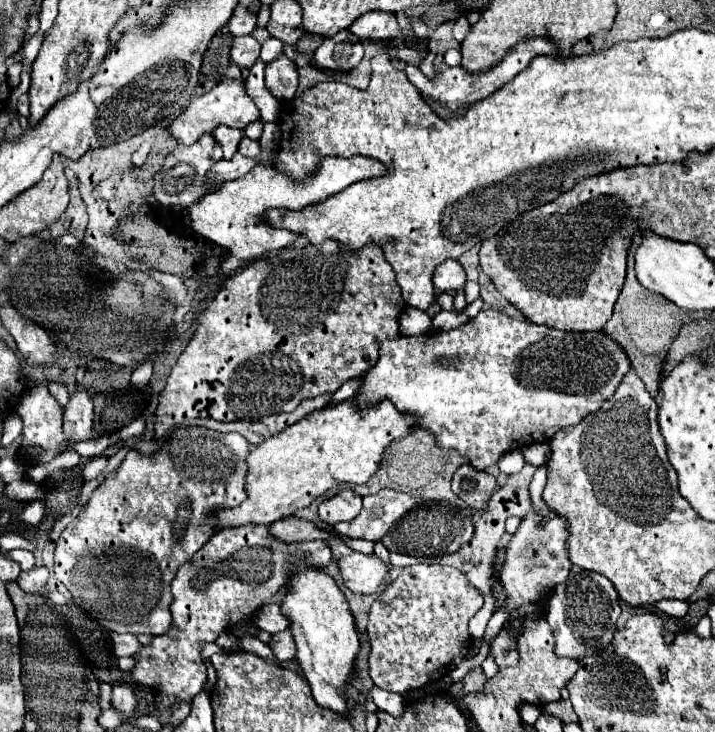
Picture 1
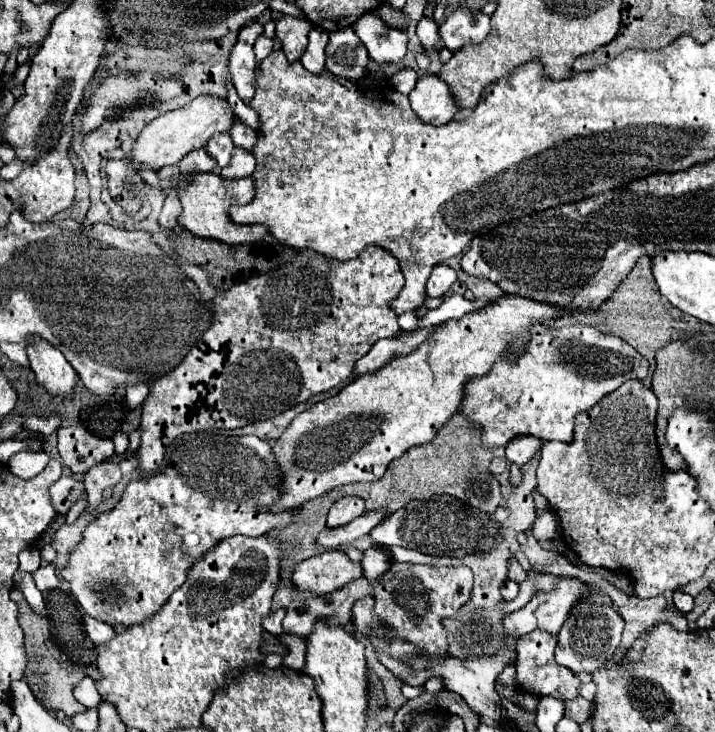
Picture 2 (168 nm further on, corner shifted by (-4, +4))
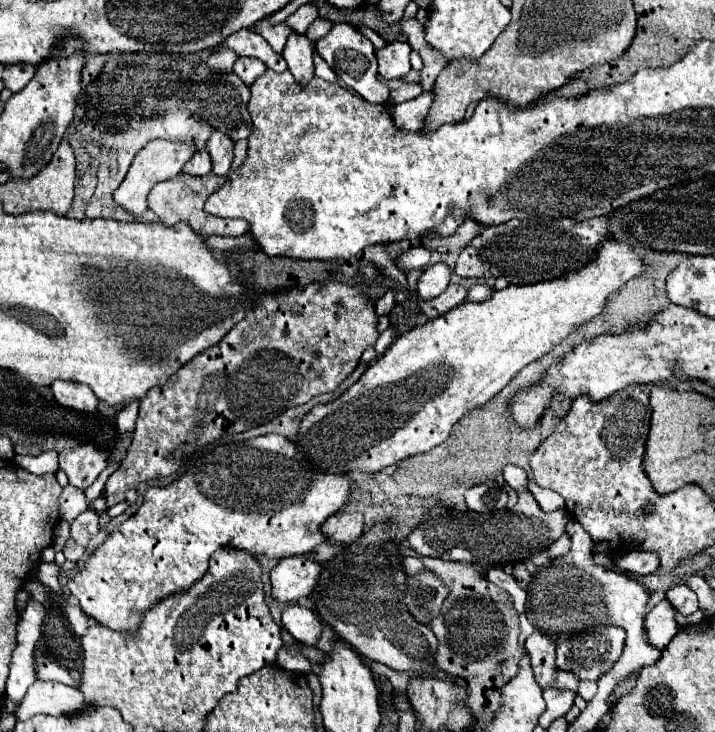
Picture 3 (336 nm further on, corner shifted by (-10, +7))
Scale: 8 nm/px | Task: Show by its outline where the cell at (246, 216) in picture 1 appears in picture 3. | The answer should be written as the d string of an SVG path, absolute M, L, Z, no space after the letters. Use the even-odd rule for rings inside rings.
M178 174L172 180L164 180L164 182L156 184L150 190L148 208L158 216L158 222L164 224L164 226L172 226L172 224L184 220L184 222L188 222L192 226L194 232L204 234L204 236L212 236L212 234L218 234L218 236L242 236L242 234L248 232L248 222L216 218L216 216L208 216L204 212L204 202L222 184L224 184L224 176L220 178L216 174L208 174L208 176L184 176L184 174Z

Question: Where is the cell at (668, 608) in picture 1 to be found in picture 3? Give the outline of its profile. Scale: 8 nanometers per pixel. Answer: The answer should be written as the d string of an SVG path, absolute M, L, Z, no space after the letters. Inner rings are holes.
M674 586L674 588L670 588L666 592L666 596L672 602L672 606L684 616L688 616L688 614L698 610L698 598L688 586Z

